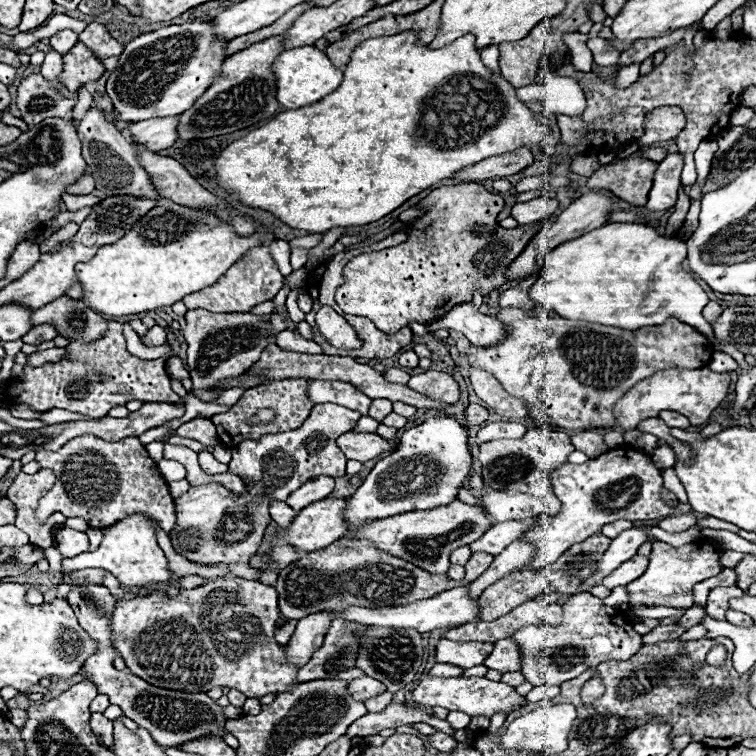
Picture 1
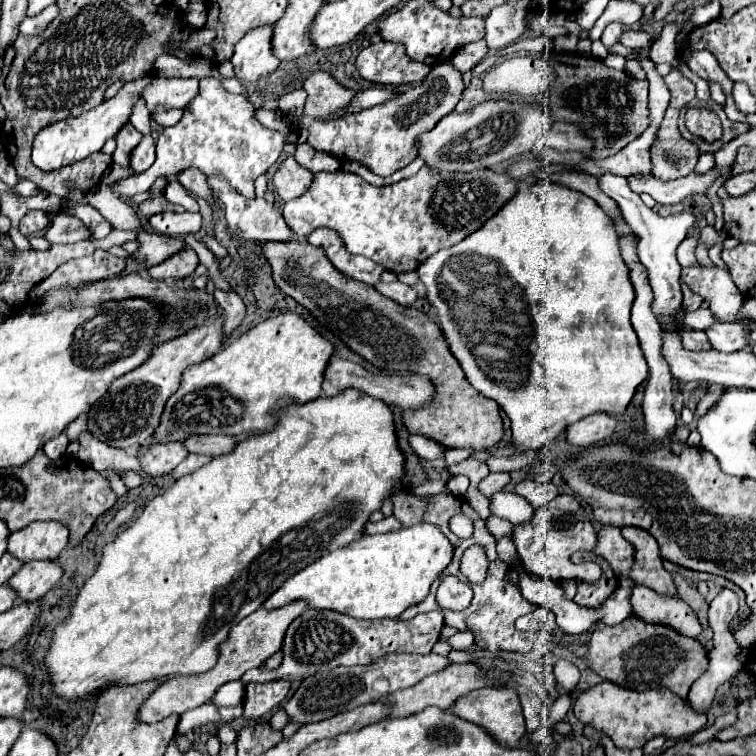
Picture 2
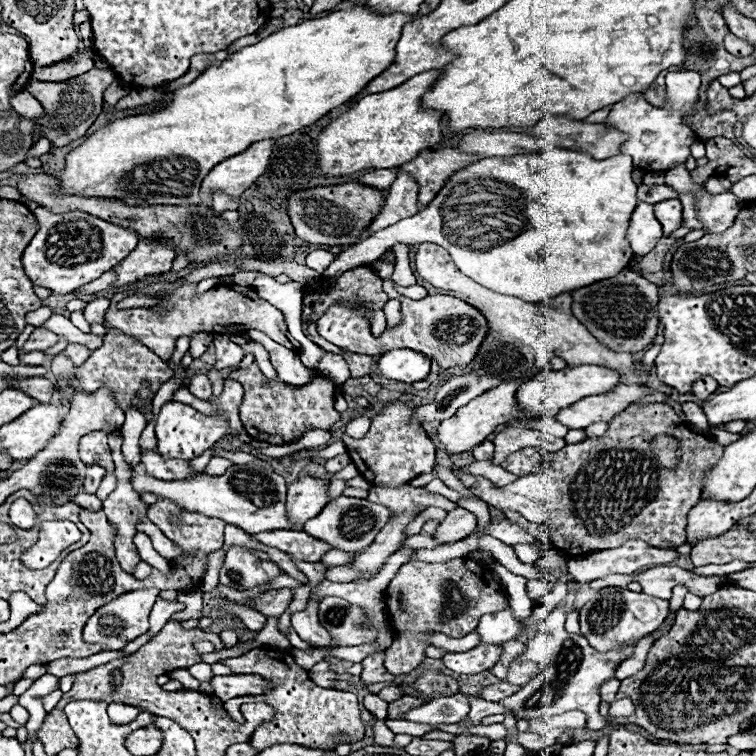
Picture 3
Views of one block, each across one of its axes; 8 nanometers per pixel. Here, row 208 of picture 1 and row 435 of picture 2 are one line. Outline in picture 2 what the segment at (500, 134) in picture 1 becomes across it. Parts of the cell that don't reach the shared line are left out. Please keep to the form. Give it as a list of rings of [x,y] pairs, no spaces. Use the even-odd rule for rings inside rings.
[[[344,390],[332,398],[320,396],[312,402],[290,406],[286,414],[284,412],[280,414],[278,424],[270,432],[242,440],[232,454],[212,458],[202,468],[176,480],[164,494],[148,502],[144,512],[136,518],[136,522],[128,530],[124,530],[122,534],[116,536],[114,542],[104,546],[98,570],[78,590],[78,598],[72,606],[70,616],[54,628],[50,648],[44,656],[44,664],[50,676],[54,694],[68,702],[86,700],[86,698],[94,698],[96,692],[114,684],[132,686],[148,680],[192,676],[192,674],[202,674],[210,670],[216,664],[218,646],[228,638],[228,632],[232,630],[232,626],[242,618],[246,618],[248,614],[256,612],[264,604],[264,600],[272,594],[272,590],[280,588],[292,574],[308,566],[308,562],[314,562],[316,558],[322,558],[324,554],[344,548],[352,540],[356,540],[362,534],[362,528],[368,522],[368,516],[374,510],[380,510],[384,498],[390,498],[394,484],[402,484],[402,476],[404,476],[404,456],[394,436],[392,412],[382,400],[376,400],[360,390]]]

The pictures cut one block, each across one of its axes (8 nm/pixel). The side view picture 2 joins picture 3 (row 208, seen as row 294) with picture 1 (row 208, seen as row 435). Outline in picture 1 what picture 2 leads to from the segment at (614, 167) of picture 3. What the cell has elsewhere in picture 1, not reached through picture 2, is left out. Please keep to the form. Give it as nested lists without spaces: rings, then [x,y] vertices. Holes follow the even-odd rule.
[[[536,198],[530,202],[518,202],[512,208],[512,218],[518,224],[534,224],[540,220],[548,219],[558,210],[558,200],[556,198]]]

